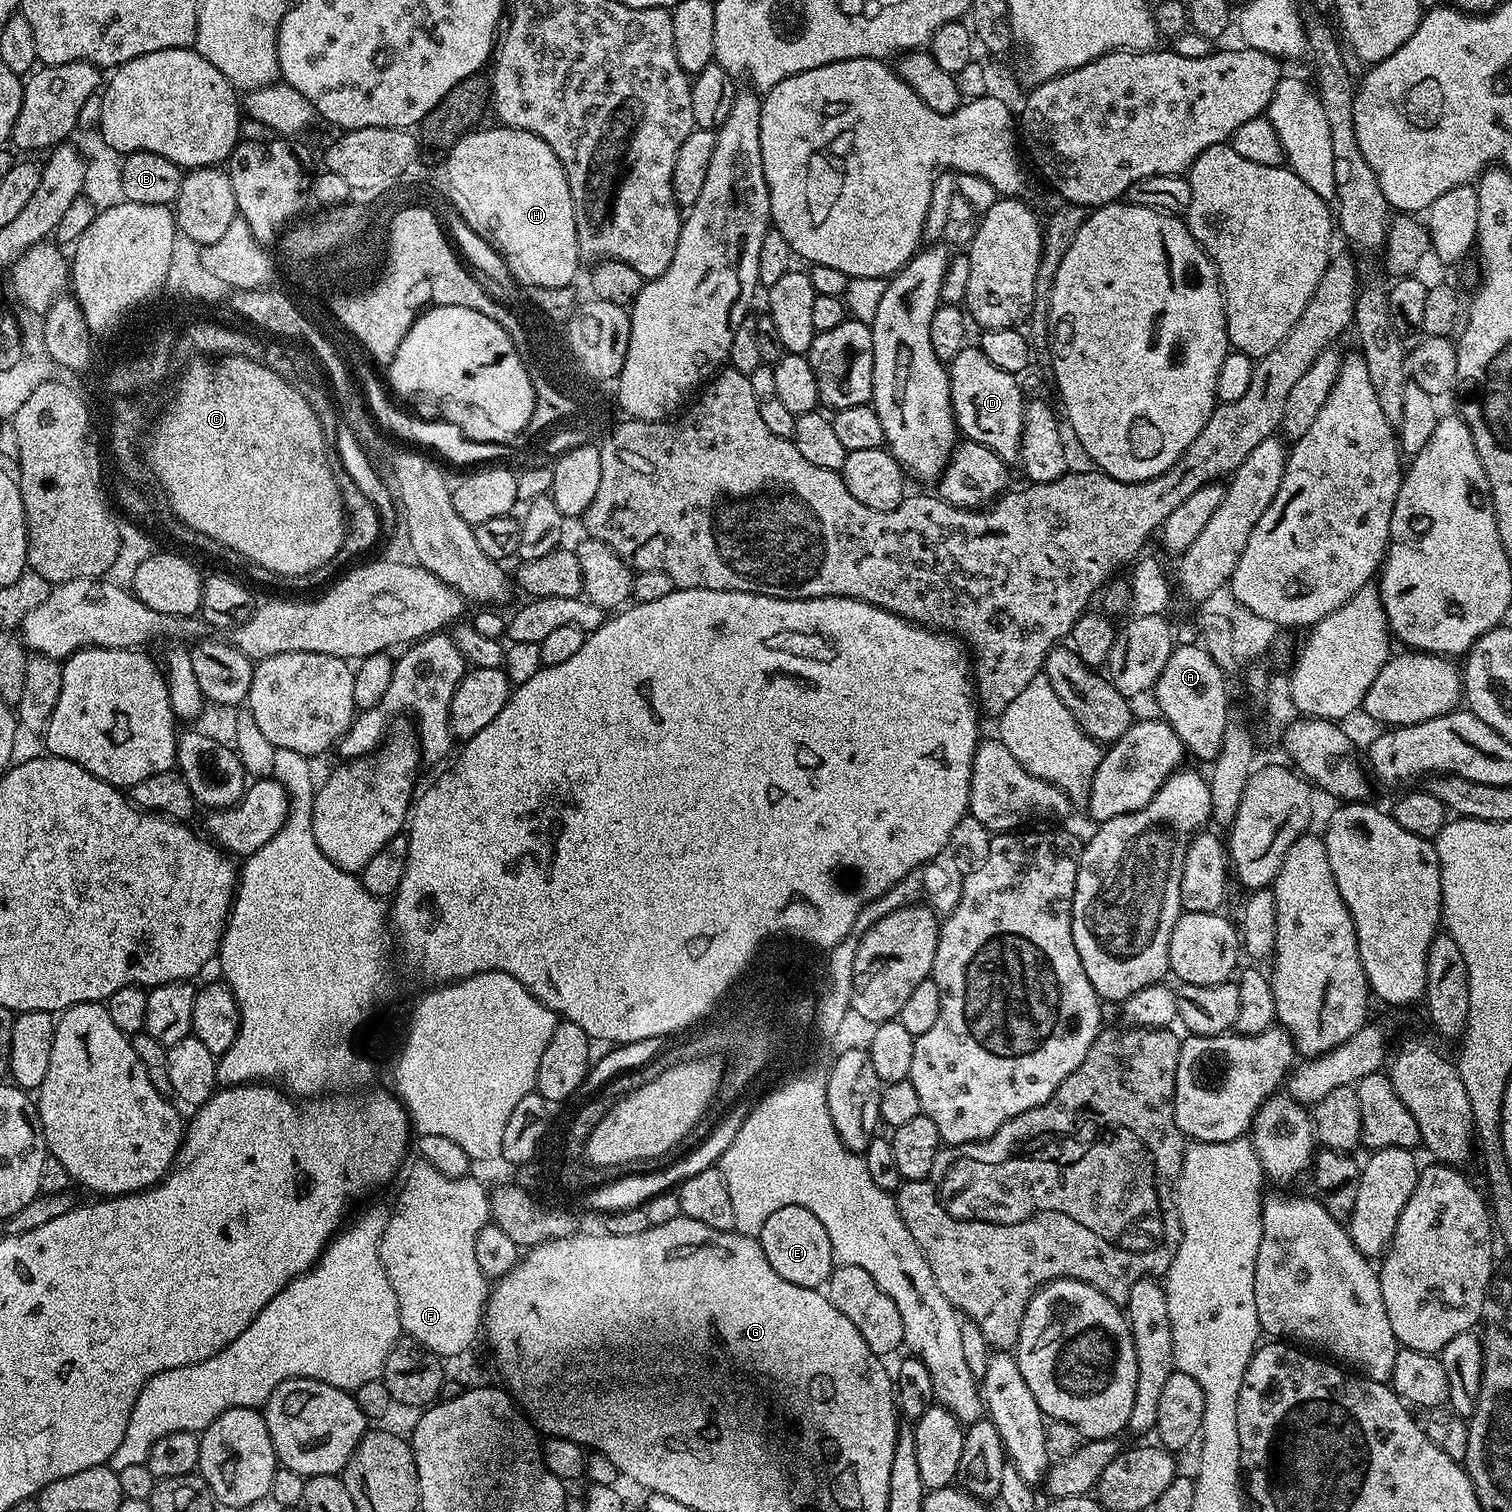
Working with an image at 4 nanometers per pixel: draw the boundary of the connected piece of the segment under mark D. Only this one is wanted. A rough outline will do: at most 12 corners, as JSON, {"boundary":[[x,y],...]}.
{"boundary":[[979,346],[947,365],[967,439],[1019,461],[1026,395]]}

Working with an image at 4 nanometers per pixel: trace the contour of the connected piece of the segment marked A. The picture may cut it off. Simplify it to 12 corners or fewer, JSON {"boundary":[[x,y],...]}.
{"boundary":[[1199,643],[1173,647],[1159,715],[1211,762],[1226,734],[1226,673]]}

